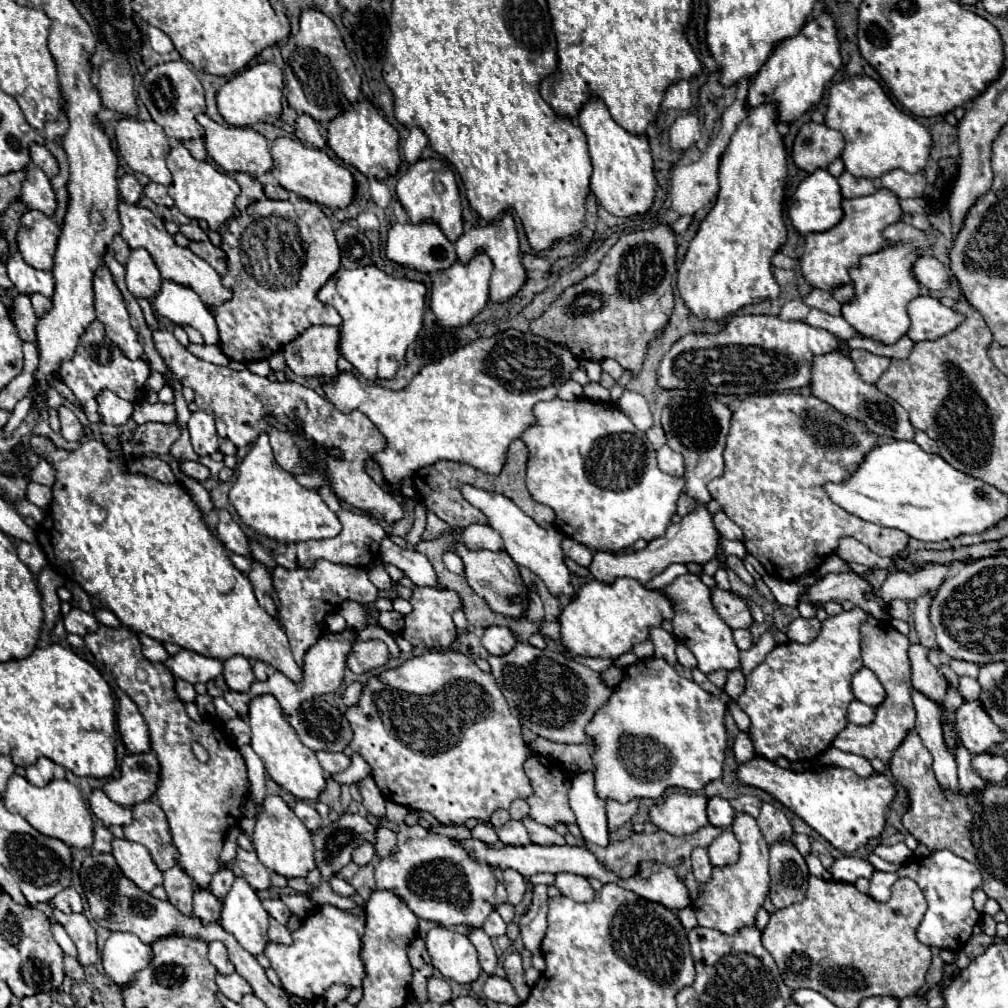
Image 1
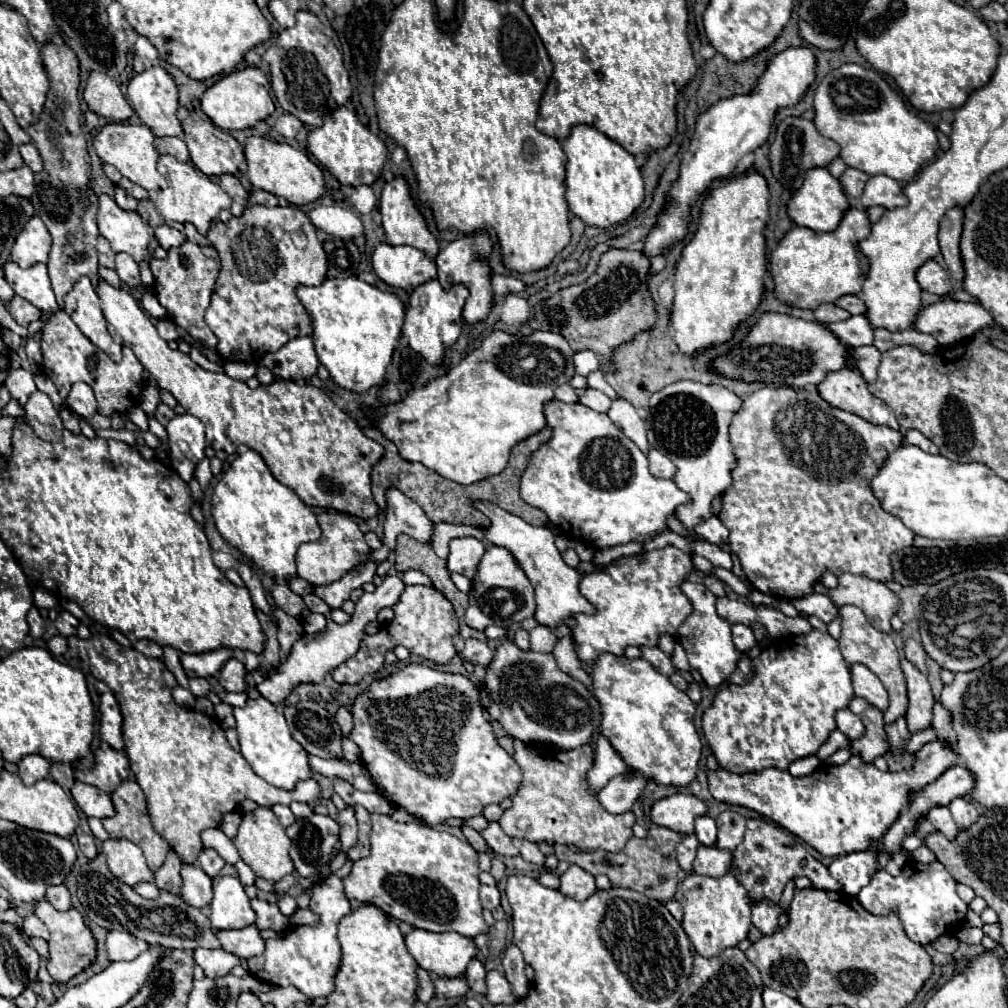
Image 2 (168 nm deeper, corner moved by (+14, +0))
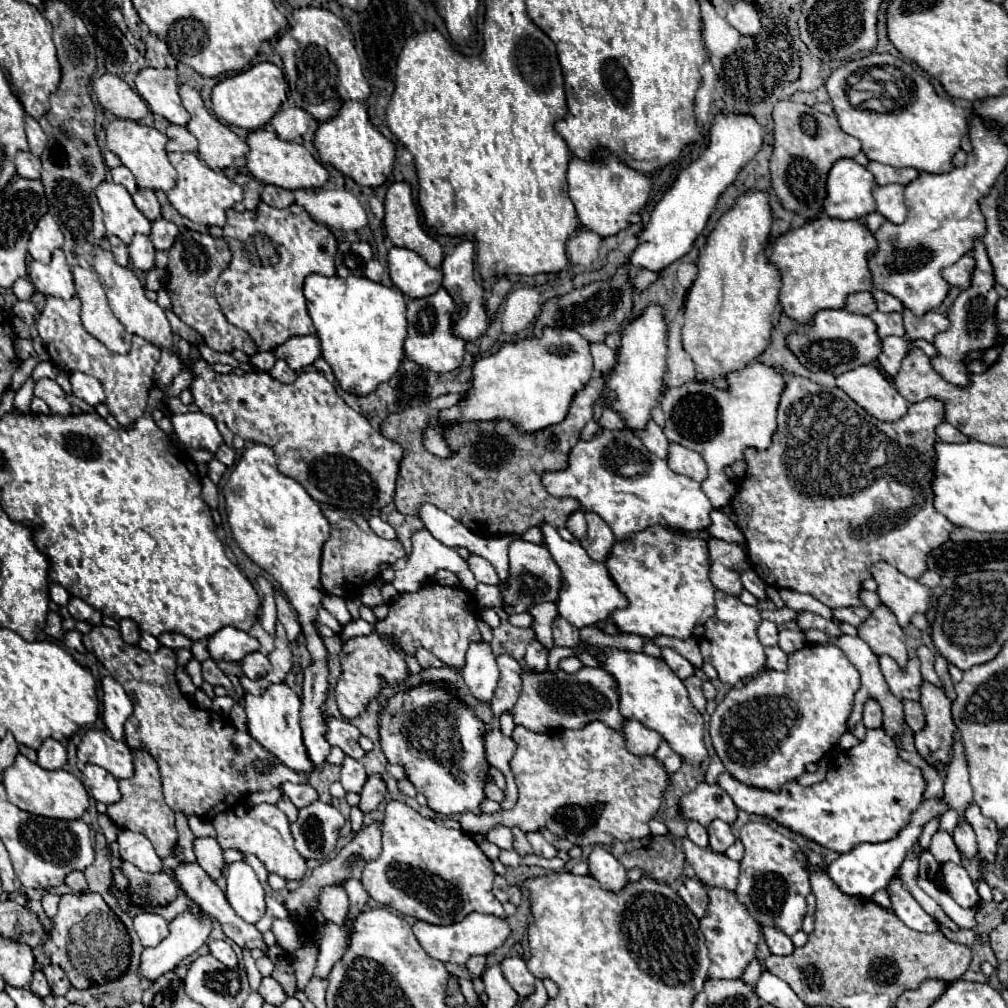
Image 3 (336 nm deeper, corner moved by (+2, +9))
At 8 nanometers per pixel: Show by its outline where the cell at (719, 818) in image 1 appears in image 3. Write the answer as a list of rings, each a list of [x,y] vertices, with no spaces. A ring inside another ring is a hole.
[[[713,821],[707,827],[709,833],[709,849],[717,851],[717,853],[725,853],[733,843],[735,843],[735,835],[731,833],[731,827],[725,821]]]

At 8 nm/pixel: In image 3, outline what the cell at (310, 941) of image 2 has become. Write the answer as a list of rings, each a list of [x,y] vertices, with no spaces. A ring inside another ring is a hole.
[[[347,881],[345,885],[343,885],[343,889],[347,891],[347,895],[349,895],[349,901],[351,901],[351,909],[349,909],[349,919],[353,919],[353,917],[357,917],[363,909],[365,909],[365,903],[369,901],[369,895],[367,895],[367,891],[361,887],[361,883],[359,881]]]

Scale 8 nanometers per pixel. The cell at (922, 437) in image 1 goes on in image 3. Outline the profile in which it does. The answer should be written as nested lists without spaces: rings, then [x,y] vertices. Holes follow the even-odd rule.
[[[941,423],[937,427],[937,437],[941,441],[945,441],[945,443],[965,443],[965,441],[969,441],[967,435],[963,435],[961,431],[957,431],[957,427],[953,427],[949,423]]]

